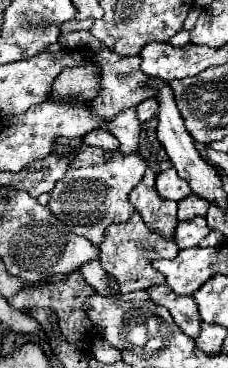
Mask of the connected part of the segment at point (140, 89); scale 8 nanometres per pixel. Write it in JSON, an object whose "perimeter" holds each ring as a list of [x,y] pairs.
{"perimeter":[[[77,31],[77,33],[67,33],[59,37],[59,45],[63,45],[65,49],[77,49],[81,53],[85,53],[85,57],[89,57],[93,63],[99,63],[99,67],[103,69],[105,77],[103,77],[103,89],[99,93],[99,97],[91,103],[93,113],[101,119],[101,121],[113,121],[113,117],[117,117],[117,113],[125,111],[125,109],[135,109],[141,101],[155,97],[153,89],[143,87],[143,81],[147,81],[147,75],[139,69],[139,57],[121,57],[113,51],[109,51],[105,45],[101,45],[101,41],[97,41],[91,33],[87,31]]]}

